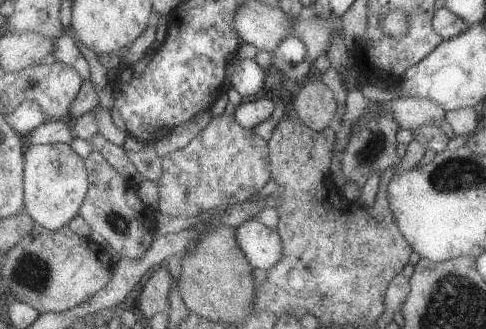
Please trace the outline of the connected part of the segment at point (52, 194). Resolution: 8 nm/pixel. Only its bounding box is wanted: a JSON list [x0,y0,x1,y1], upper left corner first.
[23,144,87,231]

